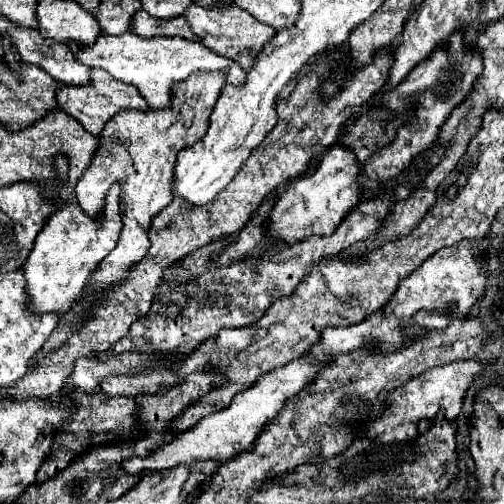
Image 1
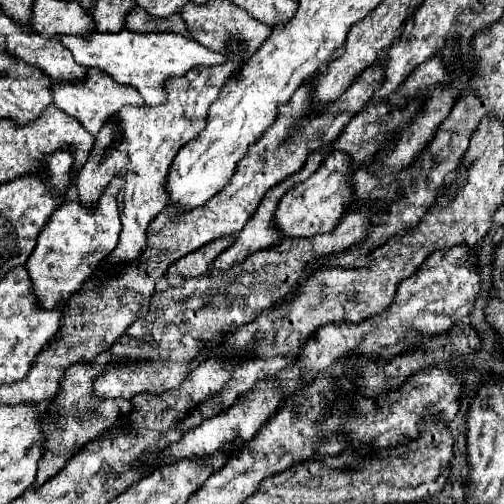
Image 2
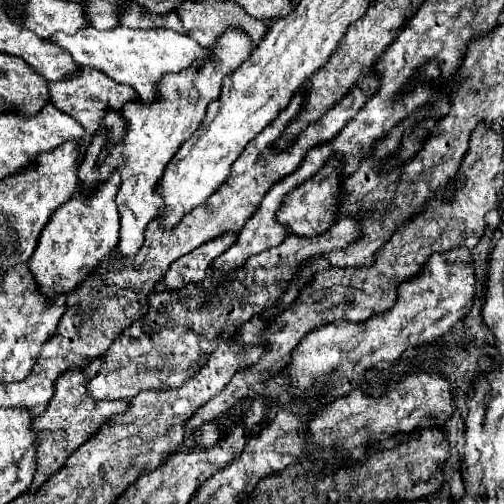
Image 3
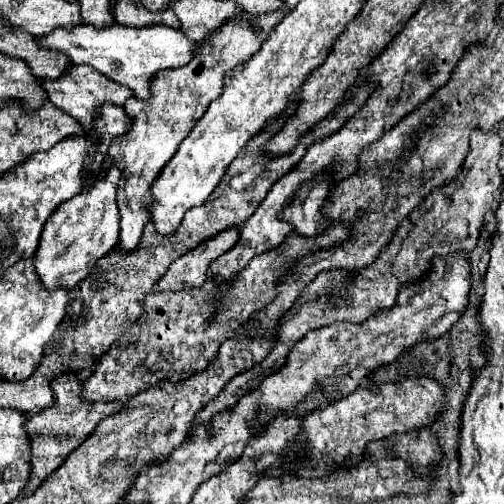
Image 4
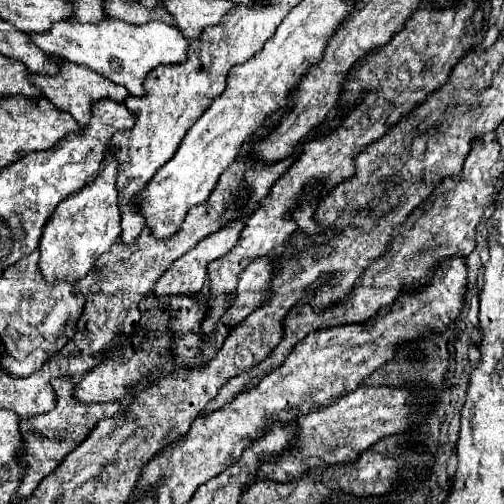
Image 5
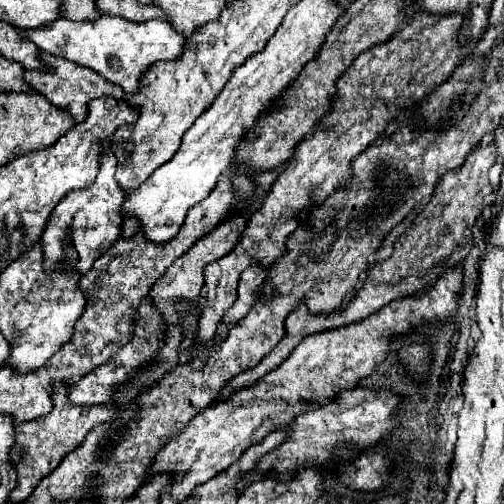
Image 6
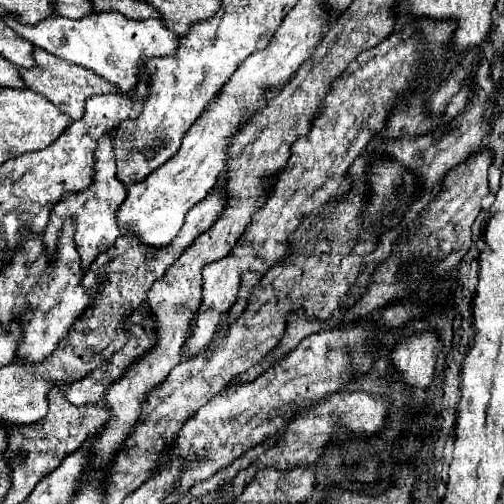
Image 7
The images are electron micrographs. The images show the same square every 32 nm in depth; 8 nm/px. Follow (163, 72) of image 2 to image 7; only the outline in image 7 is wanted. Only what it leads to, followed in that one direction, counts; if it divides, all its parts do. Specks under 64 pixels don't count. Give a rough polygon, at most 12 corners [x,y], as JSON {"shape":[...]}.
{"shape":[[116,12],[2,22],[122,92],[144,62],[174,54],[160,20]]}

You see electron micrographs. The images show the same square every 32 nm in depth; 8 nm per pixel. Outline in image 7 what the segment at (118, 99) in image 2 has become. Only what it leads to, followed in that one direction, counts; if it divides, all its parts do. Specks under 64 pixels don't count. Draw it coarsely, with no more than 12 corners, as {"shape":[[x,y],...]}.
{"shape":[[34,48],[28,90],[82,118],[86,98],[116,92],[92,70]]}

